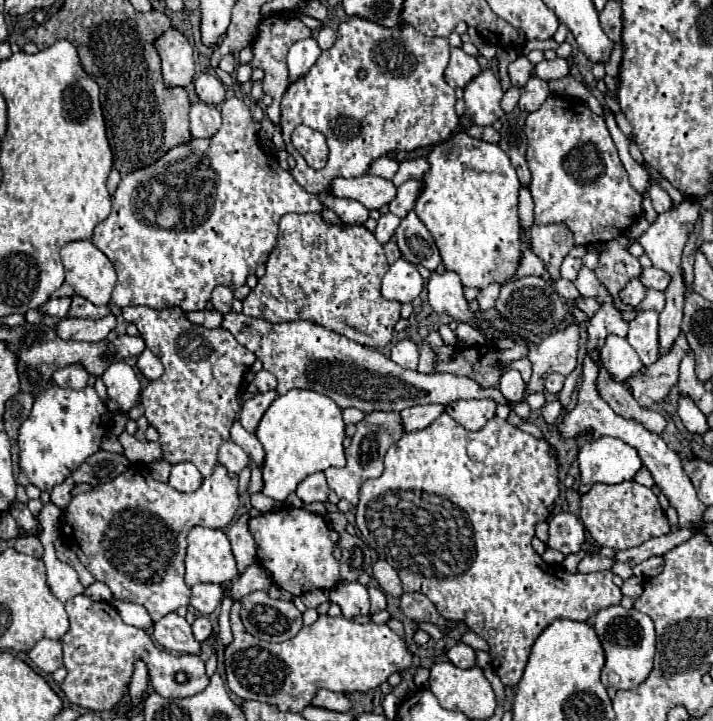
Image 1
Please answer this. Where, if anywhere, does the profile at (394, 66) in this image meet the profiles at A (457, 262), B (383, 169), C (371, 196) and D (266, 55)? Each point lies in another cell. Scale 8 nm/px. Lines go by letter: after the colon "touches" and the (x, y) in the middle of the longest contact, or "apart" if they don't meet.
A: touches (444, 140)
B: touches (375, 160)
C: touches (345, 177)
D: touches (280, 121)

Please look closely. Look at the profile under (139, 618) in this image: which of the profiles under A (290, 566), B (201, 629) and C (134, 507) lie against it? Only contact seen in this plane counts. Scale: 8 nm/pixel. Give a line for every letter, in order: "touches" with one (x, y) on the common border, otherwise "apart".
A: apart
B: apart
C: touches (137, 604)

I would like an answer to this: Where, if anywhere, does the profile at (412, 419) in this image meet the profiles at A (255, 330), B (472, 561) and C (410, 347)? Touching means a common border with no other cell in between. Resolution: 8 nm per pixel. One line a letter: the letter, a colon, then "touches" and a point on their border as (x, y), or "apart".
A: touches (422, 404)
B: touches (425, 427)
C: apart

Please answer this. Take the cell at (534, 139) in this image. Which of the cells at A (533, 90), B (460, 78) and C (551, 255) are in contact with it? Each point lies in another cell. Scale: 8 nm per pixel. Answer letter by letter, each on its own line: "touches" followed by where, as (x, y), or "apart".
A: touches (541, 104)
B: apart
C: touches (561, 224)

